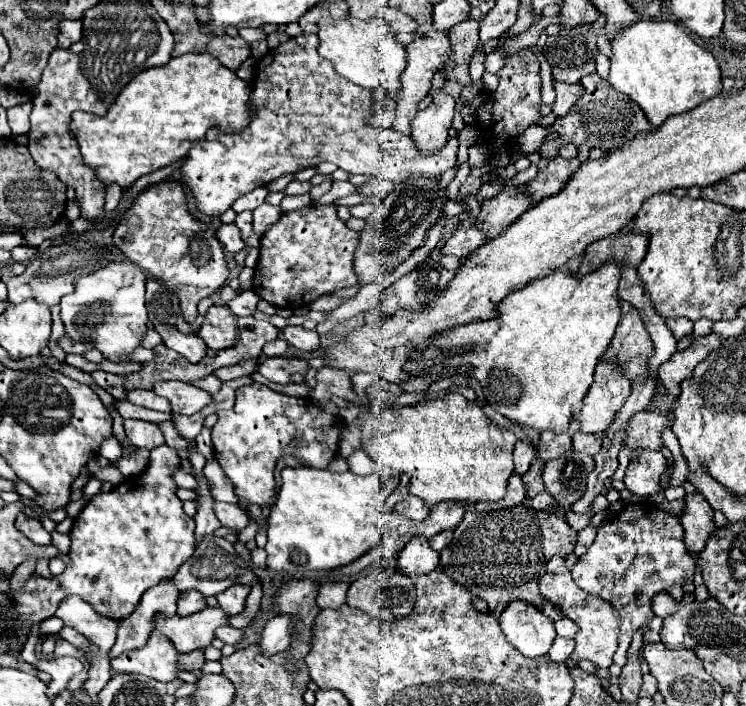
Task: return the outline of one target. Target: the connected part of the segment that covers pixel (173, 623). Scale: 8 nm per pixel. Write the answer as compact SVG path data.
M212 607L188 617L156 615L154 619L154 629L164 633L180 653L208 647L214 639L214 631L222 625L228 625L228 615L222 609Z

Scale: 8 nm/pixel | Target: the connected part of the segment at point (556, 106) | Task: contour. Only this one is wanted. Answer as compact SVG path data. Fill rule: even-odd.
M556 81L554 89L556 89L556 101L552 103L552 113L556 117L564 117L570 111L570 107L576 103L576 99L580 99L580 95L584 93L584 87L580 83L570 85L570 83Z

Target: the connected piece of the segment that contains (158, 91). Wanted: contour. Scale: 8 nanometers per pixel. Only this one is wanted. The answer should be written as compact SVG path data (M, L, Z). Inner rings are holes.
M186 53L182 57L170 59L162 67L152 67L136 75L116 97L116 103L112 103L104 117L74 111L68 131L72 131L72 135L76 137L84 163L96 171L100 181L104 181L106 185L118 183L122 189L128 189L142 175L184 159L190 145L204 139L210 127L218 127L224 133L240 133L250 123L248 99L250 85L236 77L234 71L228 71L228 67L224 67L216 57L208 53Z

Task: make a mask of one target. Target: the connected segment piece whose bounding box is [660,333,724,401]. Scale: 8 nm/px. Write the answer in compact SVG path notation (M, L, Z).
M710 333L706 337L696 337L694 343L684 349L684 351L676 351L670 361L666 361L664 365L660 365L660 381L666 387L666 399L674 401L680 395L680 383L684 379L692 377L694 367L704 361L708 357L708 353L712 353L716 347L720 347L720 341L724 341L724 337Z

